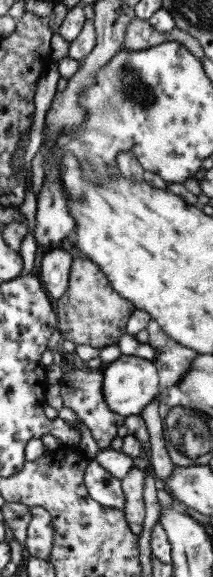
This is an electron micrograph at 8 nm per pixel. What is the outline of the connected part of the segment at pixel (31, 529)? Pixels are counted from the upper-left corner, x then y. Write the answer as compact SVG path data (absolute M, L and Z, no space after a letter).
M30 507L30 519L26 526L24 548L33 558L49 560L51 545L54 542L54 532L51 528L52 518L41 507Z

